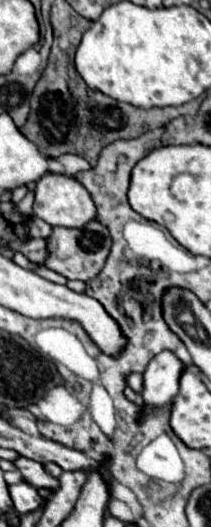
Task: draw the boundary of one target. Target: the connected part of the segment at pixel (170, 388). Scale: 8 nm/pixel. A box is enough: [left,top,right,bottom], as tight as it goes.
[143,351,187,407]

